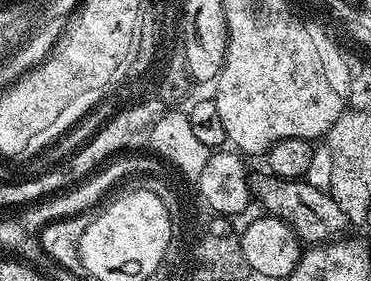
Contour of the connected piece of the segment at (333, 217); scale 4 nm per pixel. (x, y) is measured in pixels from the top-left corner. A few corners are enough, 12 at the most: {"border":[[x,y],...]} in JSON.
{"border":[[266,176],[257,198],[303,244],[344,237],[349,221],[328,191]]}

